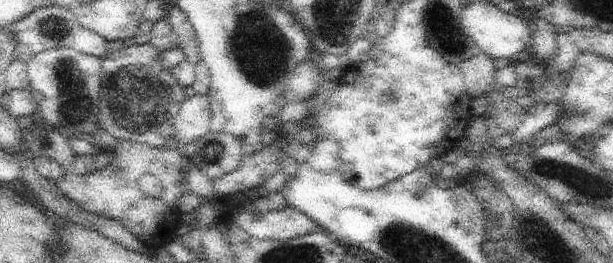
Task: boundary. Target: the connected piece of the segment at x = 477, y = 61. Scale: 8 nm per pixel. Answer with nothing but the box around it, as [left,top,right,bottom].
[460,53,503,98]

